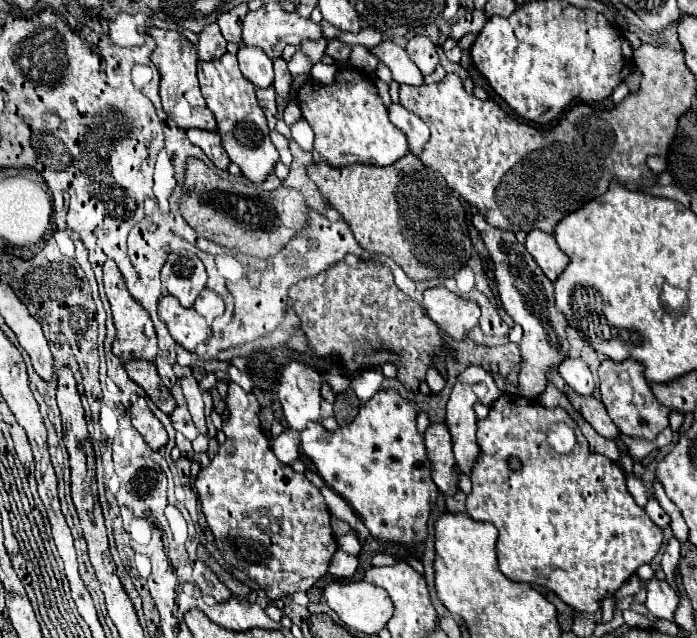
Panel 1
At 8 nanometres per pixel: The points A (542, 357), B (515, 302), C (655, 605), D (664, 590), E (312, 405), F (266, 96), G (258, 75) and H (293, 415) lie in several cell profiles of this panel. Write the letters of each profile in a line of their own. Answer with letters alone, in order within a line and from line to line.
A B
C D
E H
F
G

